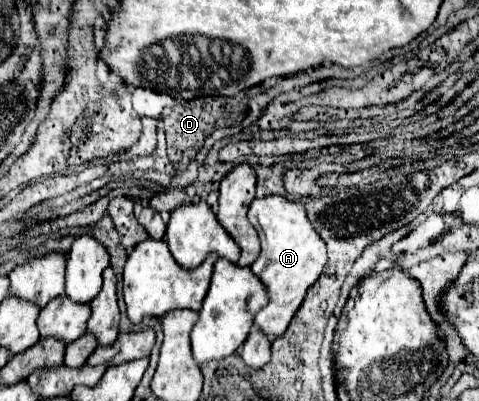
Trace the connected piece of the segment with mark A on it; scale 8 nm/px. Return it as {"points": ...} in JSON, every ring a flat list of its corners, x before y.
{"points":[[270,194,256,198,248,210,248,218,262,240,262,252,250,268,264,282,270,294,270,302,256,314,254,326,274,340,286,332,292,316,304,302,308,288,320,278,326,266,326,244,308,222,304,206,290,202,284,196]]}

